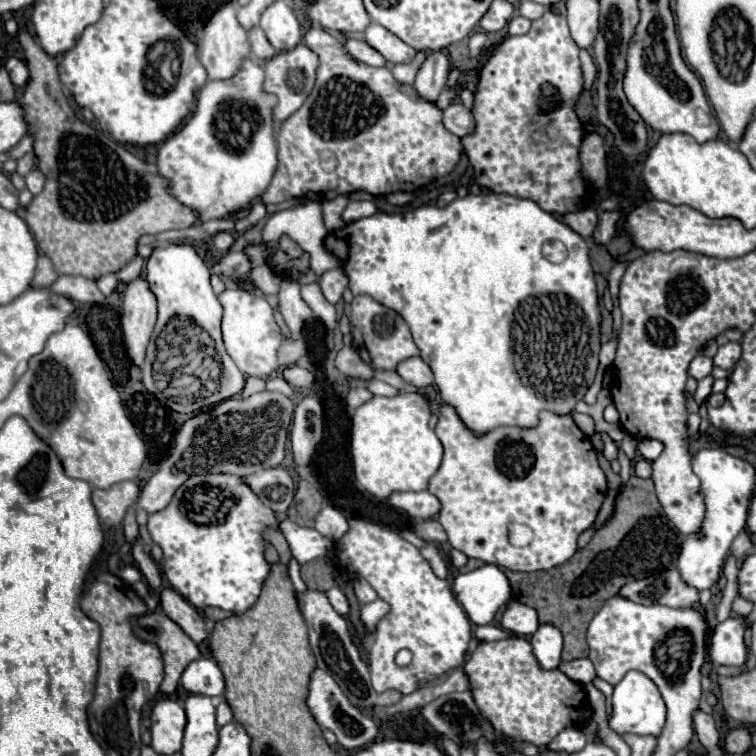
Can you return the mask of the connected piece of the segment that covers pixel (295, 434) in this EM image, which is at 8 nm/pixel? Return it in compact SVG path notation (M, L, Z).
M306 396L304 400L298 402L294 410L294 420L292 420L292 452L294 452L294 462L302 468L308 468L314 456L316 446L322 442L322 404L316 396Z

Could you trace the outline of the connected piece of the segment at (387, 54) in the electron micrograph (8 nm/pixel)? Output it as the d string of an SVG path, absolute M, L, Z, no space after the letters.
M372 22L366 28L366 44L370 44L374 50L378 50L392 64L410 62L412 54L416 54L416 50L412 46L404 44L398 36L394 36L392 32L388 32L384 26L380 26L376 22Z

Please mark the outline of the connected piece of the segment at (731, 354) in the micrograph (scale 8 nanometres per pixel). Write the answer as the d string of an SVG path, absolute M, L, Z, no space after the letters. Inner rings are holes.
M728 342L718 348L718 352L714 356L714 364L724 370L732 370L740 356L742 356L742 346L738 342Z

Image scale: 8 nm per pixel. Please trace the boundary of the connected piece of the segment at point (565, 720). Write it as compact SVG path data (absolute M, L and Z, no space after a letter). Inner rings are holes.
M504 638L494 642L480 642L474 654L470 654L464 662L464 672L470 678L470 688L476 700L476 706L500 734L508 734L510 738L520 738L524 742L532 742L534 746L546 746L554 740L554 736L568 726L582 726L592 716L592 708L588 706L588 698L584 698L584 690L580 684L572 682L560 670L540 670L532 646L526 638Z

